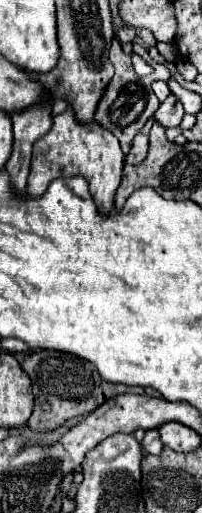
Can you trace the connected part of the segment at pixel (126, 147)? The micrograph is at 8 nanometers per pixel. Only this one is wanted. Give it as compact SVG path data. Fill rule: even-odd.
M116 39L112 41L112 47L110 47L110 61L112 61L116 73L114 73L112 81L106 85L106 89L104 89L104 93L102 93L102 97L98 101L94 119L100 121L100 125L104 125L108 131L112 131L118 137L120 147L122 147L122 151L126 155L130 151L134 135L144 127L144 123L152 117L152 113L160 105L160 101L154 95L154 91L152 91L150 85L156 79L168 79L168 77L160 75L158 71L154 71L152 75L146 75L146 77L138 77L136 71L134 71L134 67L132 67L132 57L120 49L120 45L118 45Z

